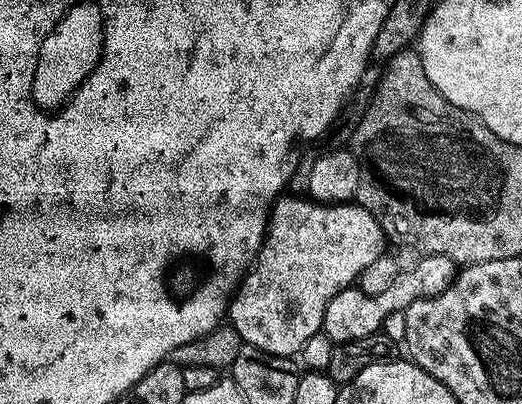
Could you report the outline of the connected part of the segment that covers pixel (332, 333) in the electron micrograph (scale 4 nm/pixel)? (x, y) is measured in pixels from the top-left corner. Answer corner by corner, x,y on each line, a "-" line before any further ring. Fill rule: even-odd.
422,255
410,267
406,266
398,274
392,286
383,293
368,296
357,285
343,289
331,297
327,313
323,317
323,335
330,339
330,344
355,341
359,337
371,337
384,328
387,317
396,311
406,311
412,303
427,297
443,293
453,283
455,264
442,255

